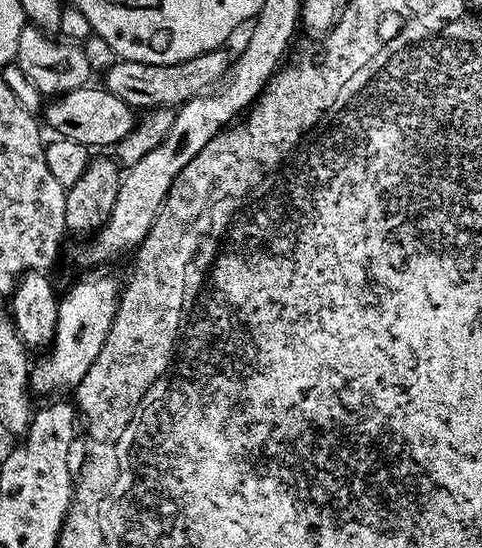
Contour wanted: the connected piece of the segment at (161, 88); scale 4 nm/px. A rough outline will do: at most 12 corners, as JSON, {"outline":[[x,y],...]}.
{"outline":[[223,47],[173,64],[117,59],[102,84],[133,110],[175,110],[229,75]]}

